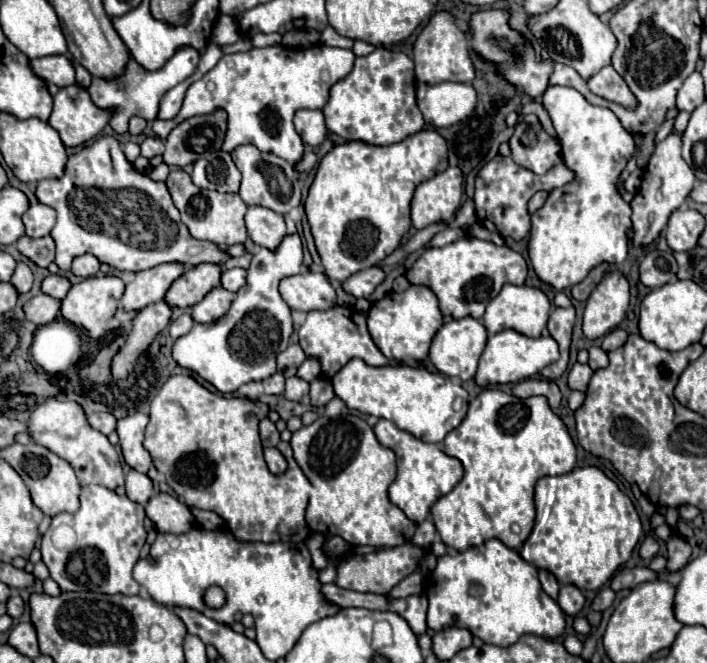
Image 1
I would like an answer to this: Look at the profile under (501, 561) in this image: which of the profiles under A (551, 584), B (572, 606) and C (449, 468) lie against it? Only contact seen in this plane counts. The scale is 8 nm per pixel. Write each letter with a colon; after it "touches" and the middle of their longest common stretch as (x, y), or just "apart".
A: touches (543, 589)
B: touches (561, 609)
C: apart

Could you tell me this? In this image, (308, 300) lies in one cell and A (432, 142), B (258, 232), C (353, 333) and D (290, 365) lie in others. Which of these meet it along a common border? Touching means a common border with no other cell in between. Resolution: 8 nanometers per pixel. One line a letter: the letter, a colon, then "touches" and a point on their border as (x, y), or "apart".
A: touches (326, 275)
B: apart
C: touches (321, 310)
D: apart

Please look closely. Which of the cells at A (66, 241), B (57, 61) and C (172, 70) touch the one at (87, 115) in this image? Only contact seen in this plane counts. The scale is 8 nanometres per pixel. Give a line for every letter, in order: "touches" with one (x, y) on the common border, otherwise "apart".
A: touches (91, 141)
B: touches (67, 86)
C: touches (95, 104)

